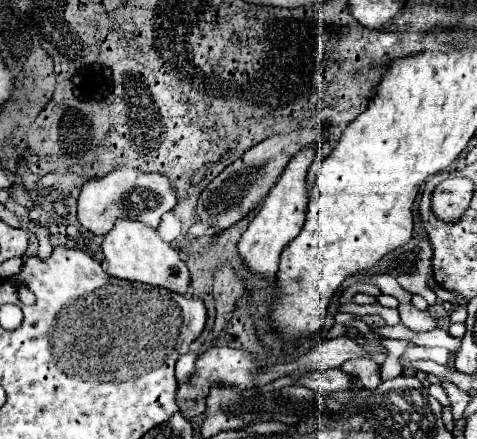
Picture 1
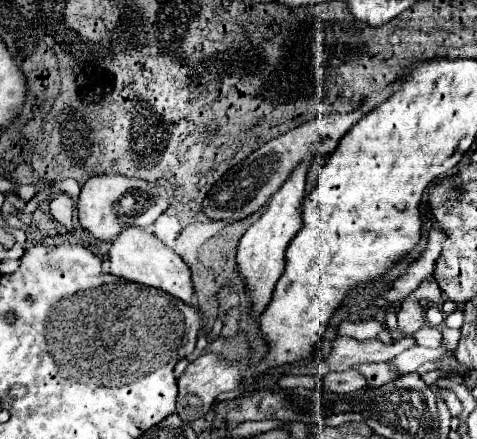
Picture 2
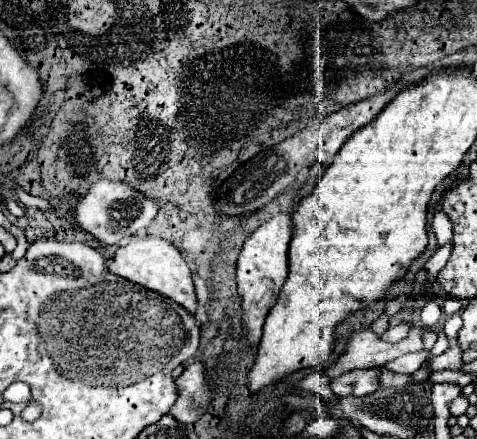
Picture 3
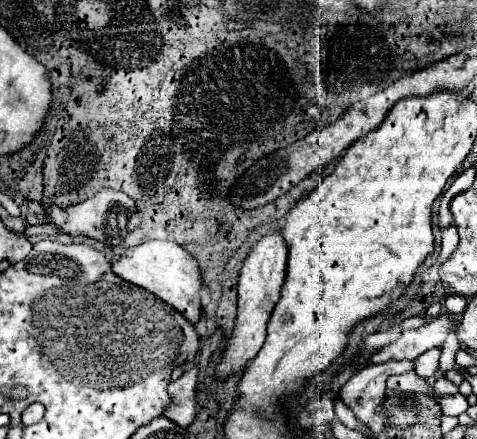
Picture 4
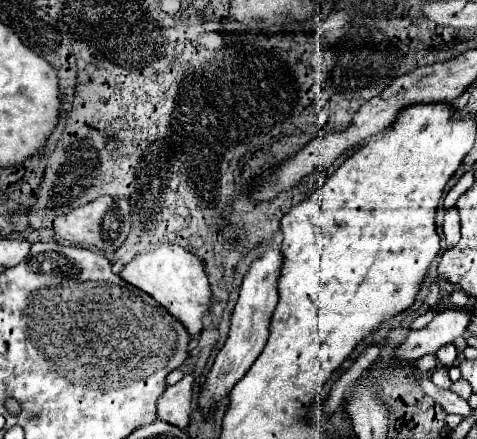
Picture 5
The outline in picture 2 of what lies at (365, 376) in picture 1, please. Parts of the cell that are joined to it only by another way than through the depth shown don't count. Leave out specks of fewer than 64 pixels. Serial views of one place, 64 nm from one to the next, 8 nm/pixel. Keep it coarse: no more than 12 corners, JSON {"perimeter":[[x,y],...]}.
{"perimeter":[[362,364],[358,368],[376,388],[400,374],[388,364]]}

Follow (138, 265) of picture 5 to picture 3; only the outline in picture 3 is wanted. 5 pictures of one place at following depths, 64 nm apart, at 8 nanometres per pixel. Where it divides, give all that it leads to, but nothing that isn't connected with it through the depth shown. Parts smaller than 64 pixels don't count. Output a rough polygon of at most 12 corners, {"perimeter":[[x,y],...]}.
{"perimeter":[[162,238],[130,240],[108,270],[196,312],[192,270]]}

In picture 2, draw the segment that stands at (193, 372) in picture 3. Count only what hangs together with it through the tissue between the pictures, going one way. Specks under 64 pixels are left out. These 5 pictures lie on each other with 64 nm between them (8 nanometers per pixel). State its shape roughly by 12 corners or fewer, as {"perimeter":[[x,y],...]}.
{"perimeter":[[216,354],[178,378],[176,414],[202,418],[240,384],[240,366]]}

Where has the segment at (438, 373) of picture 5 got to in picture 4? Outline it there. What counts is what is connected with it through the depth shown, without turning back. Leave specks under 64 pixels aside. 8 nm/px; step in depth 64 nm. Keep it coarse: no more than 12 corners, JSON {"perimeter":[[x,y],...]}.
{"perimeter":[[444,376],[436,378],[438,394],[456,394],[456,384]]}

